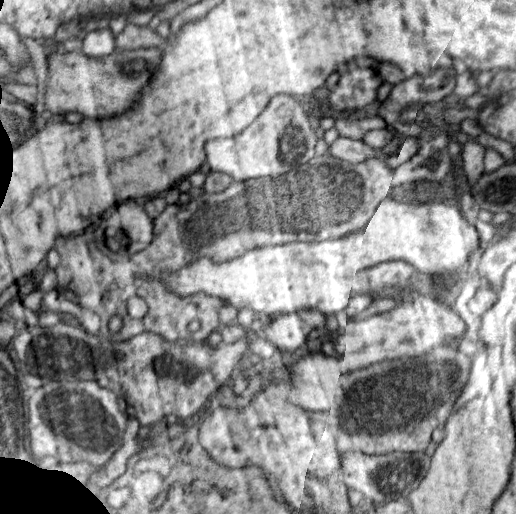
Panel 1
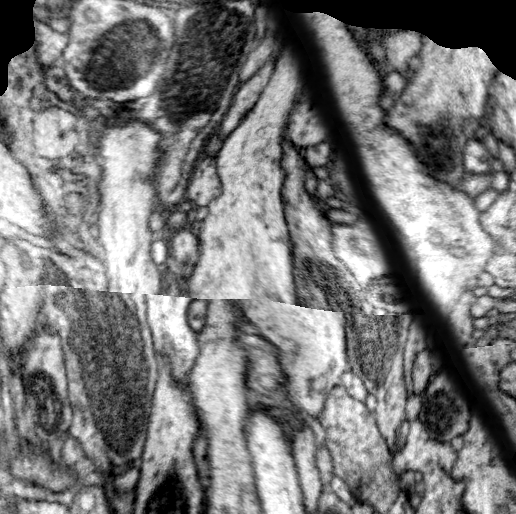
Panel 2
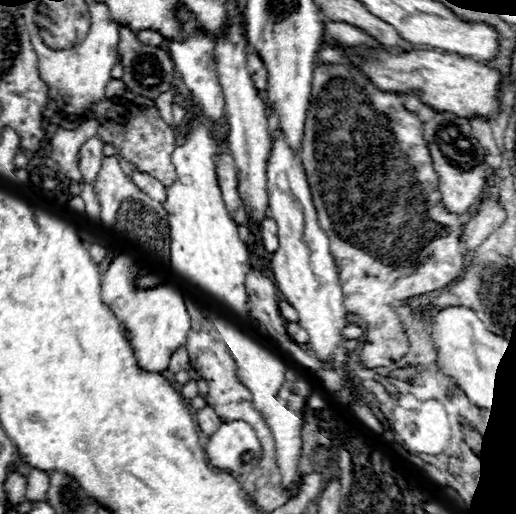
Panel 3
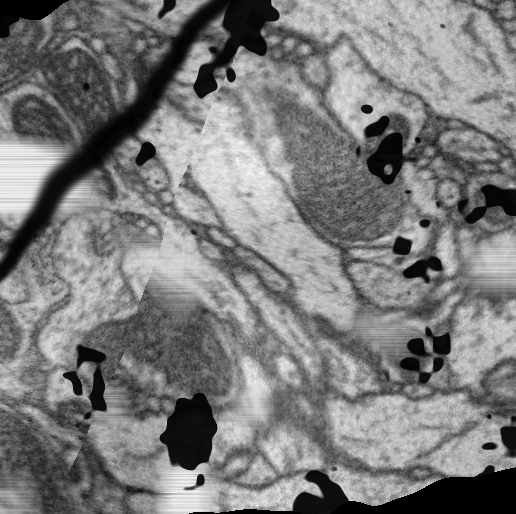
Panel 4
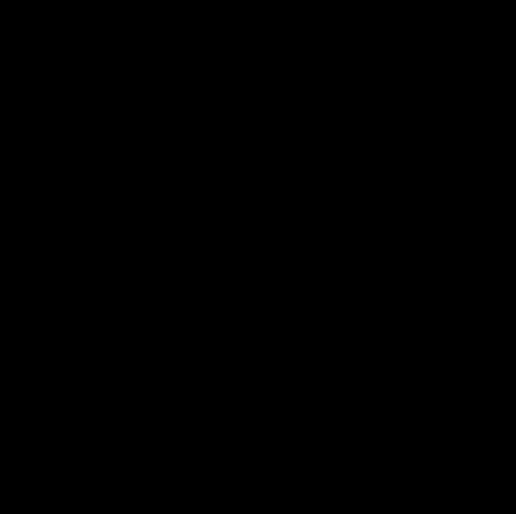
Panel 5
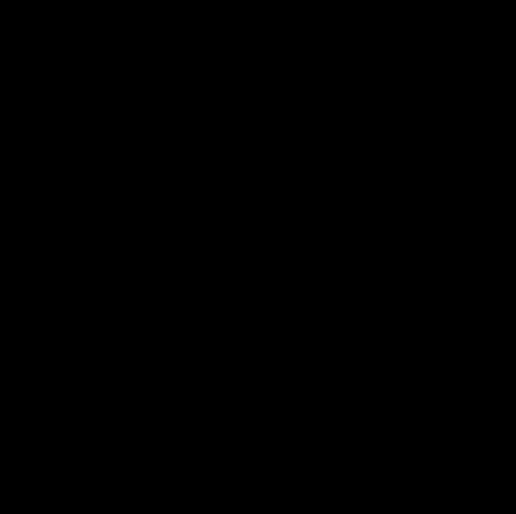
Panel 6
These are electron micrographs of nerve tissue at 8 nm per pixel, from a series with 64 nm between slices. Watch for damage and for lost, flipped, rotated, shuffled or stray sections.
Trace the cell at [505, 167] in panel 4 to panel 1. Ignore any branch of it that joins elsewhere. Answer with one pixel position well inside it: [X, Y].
[390, 72]

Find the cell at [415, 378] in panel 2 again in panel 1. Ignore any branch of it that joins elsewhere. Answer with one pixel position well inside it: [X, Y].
[375, 138]

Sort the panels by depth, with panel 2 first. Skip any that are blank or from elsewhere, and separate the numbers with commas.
2, 3, 4, 1

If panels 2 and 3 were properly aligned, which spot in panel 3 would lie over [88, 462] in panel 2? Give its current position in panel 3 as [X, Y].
[390, 75]

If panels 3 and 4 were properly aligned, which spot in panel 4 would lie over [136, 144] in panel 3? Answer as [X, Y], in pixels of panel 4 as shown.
[399, 281]

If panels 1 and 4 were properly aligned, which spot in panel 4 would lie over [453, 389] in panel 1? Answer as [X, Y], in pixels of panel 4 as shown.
[206, 387]

